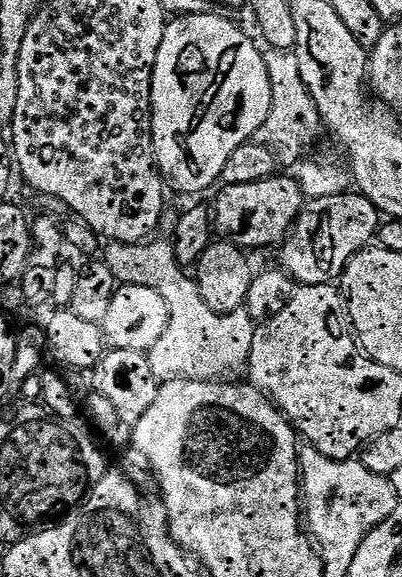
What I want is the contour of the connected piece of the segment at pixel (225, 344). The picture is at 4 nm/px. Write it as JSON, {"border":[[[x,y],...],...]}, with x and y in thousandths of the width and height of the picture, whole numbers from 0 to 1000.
{"border":[[[415,412],[388,414],[348,423],[279,418],[261,426],[254,442],[296,492],[358,494],[386,501],[408,522],[418,522],[418,567],[366,610],[381,650],[403,664],[413,662],[413,643],[443,643],[443,657],[493,660],[493,650],[537,650],[552,660],[600,638],[604,641],[619,631],[634,584],[637,562],[624,544],[602,546],[609,530],[557,546],[520,536],[498,515],[490,489],[435,454],[430,419]]]}

